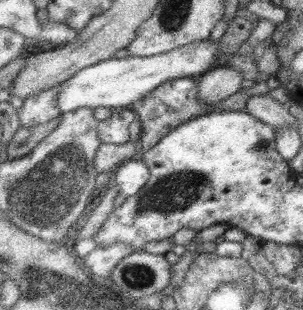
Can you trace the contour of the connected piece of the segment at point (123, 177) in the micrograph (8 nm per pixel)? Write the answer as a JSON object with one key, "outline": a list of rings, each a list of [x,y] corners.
{"outline":[[[126,160],[114,171],[110,185],[118,188],[124,197],[136,195],[136,191],[140,191],[150,177],[146,165],[141,160]]]}

